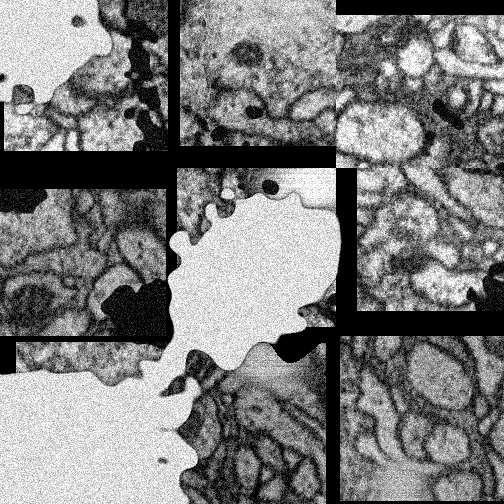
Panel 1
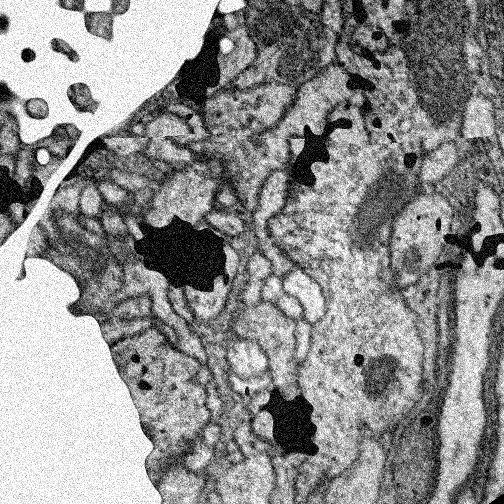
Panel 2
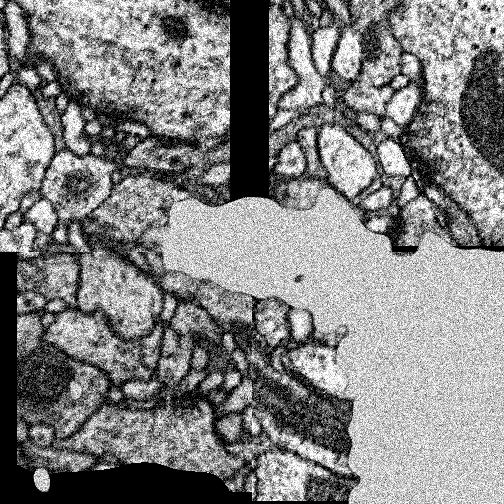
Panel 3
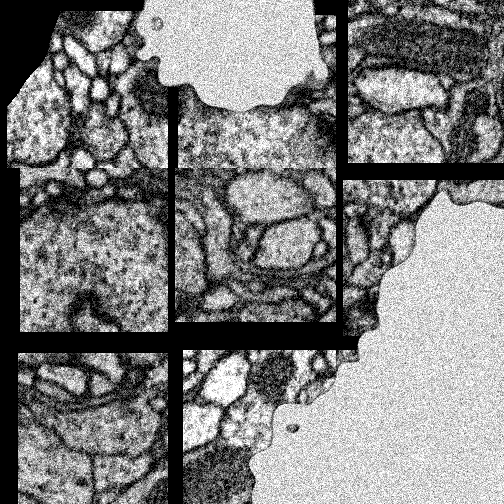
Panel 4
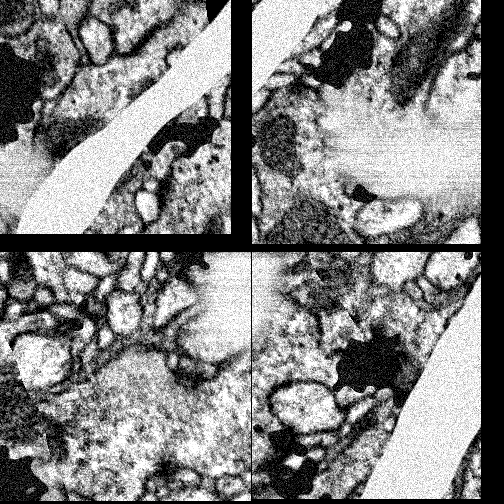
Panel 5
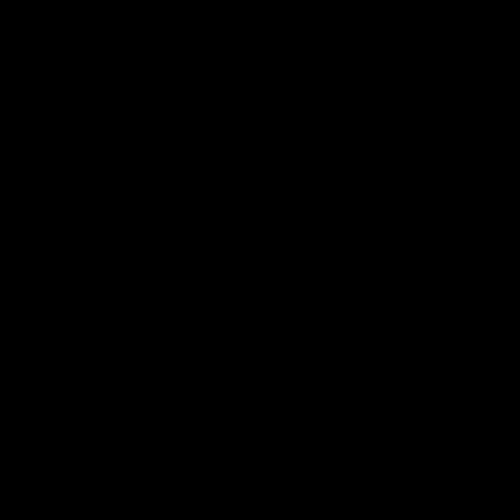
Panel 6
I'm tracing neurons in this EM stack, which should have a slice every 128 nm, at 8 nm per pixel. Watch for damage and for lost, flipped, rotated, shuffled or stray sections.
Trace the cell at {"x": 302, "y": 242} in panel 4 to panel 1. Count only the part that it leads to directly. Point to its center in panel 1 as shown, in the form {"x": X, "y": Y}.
{"x": 441, "y": 379}

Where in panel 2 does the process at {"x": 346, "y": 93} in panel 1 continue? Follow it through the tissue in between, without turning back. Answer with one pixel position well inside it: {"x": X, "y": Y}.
{"x": 247, "y": 165}

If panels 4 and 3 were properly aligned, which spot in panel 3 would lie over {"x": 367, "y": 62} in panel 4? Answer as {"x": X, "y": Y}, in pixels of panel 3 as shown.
{"x": 276, "y": 375}

